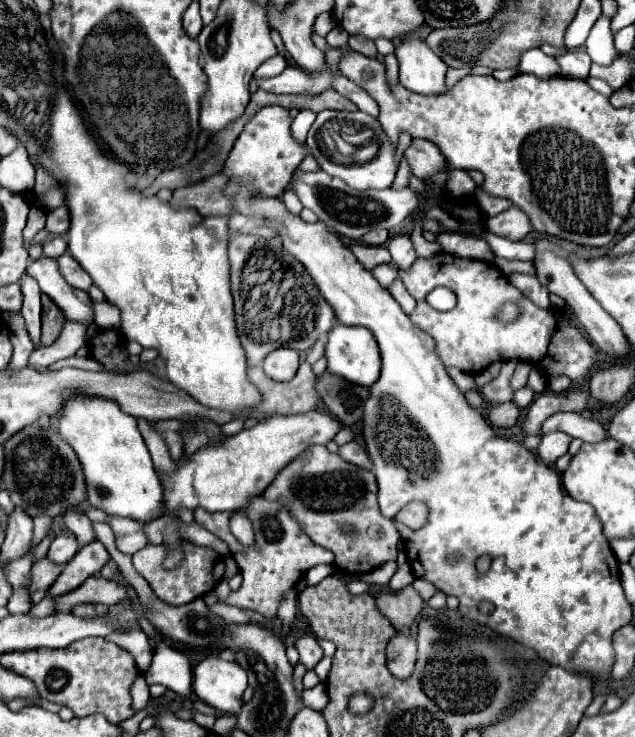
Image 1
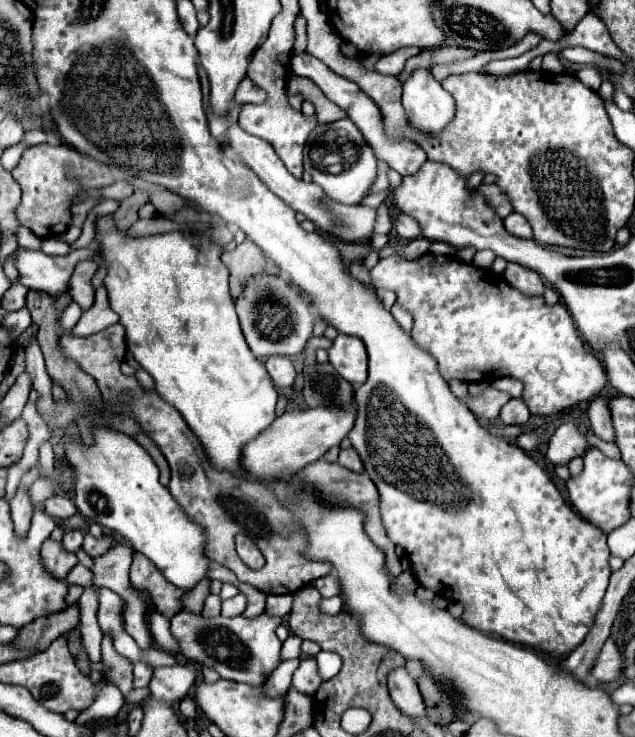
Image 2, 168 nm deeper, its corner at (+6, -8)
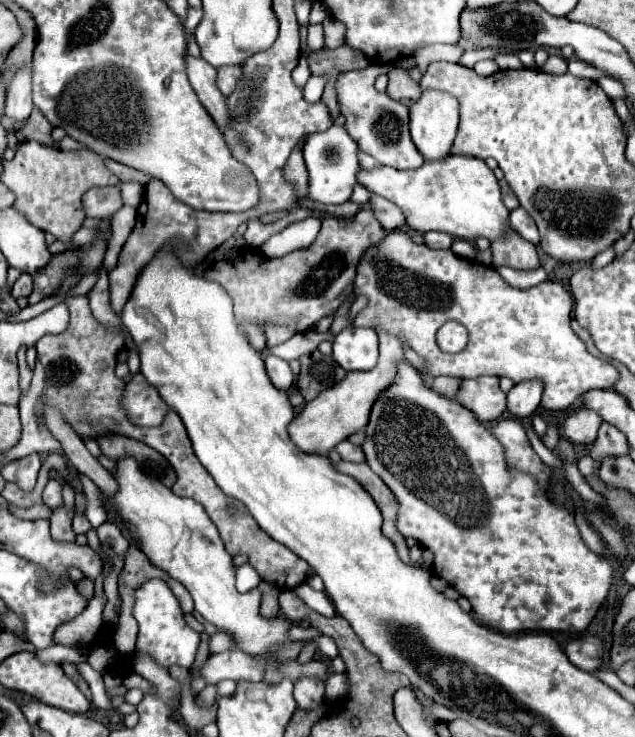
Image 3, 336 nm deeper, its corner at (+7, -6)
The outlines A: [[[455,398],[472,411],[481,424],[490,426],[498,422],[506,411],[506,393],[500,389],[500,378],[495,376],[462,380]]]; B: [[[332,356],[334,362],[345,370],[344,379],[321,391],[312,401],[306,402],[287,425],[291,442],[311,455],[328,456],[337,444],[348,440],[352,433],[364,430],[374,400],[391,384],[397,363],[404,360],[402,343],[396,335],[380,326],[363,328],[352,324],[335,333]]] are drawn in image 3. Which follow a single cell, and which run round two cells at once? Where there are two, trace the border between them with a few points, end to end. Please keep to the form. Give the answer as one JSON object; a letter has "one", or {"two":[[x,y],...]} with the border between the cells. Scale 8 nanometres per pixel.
{"A":"one","B":{"two":[[374,328],[378,351],[376,365],[368,370],[351,370],[346,372]]}}

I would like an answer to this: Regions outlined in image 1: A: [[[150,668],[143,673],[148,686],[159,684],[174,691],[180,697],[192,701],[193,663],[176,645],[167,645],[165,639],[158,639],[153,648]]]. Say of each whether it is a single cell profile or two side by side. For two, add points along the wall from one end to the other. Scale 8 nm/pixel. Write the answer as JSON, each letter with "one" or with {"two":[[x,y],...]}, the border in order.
{"A":"one"}

